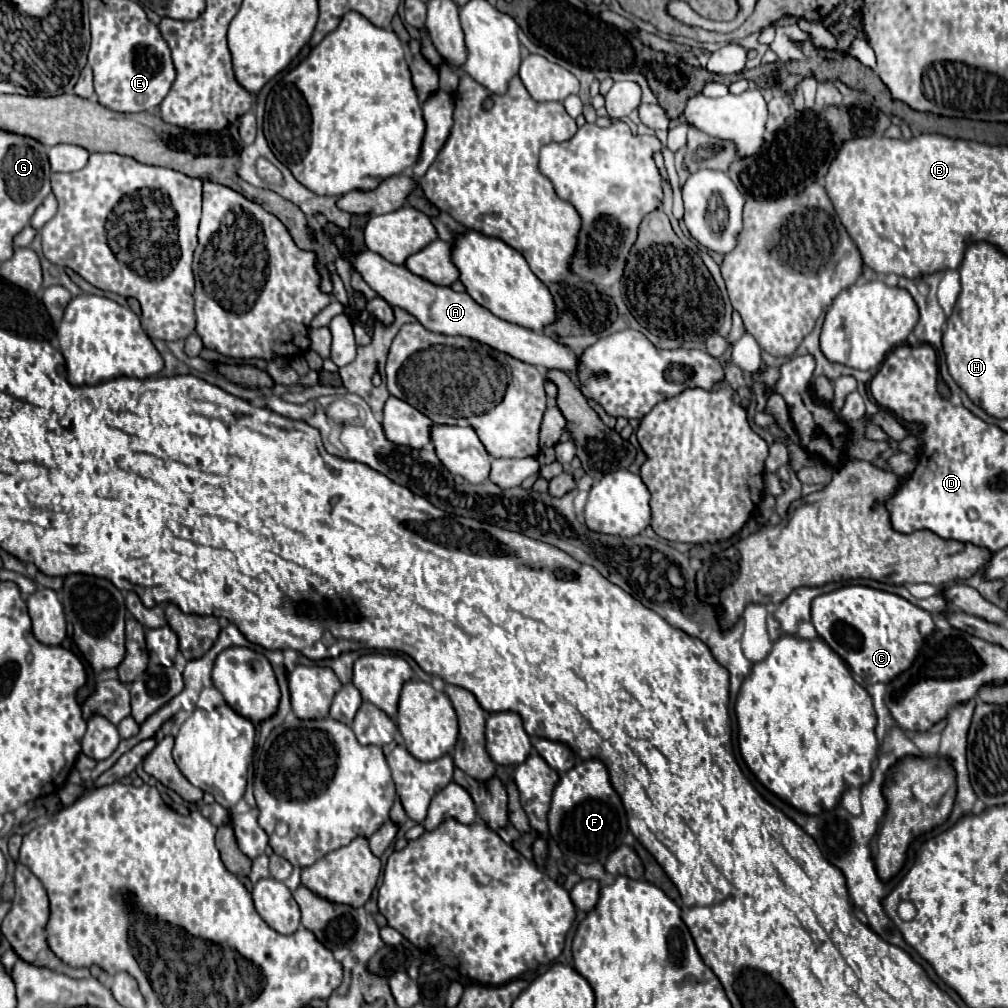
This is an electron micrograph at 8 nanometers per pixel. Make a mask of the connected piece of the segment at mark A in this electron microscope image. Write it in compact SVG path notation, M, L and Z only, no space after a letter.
M335 236L335 244L345 254L345 258L351 262L351 266L365 278L365 282L381 298L385 298L391 306L399 306L399 308L407 310L409 314L413 314L425 328L439 332L439 334L451 334L451 336L457 334L457 336L477 340L477 342L487 344L495 350L501 350L501 352L505 352L505 354L509 354L509 356L513 356L525 364L533 364L541 370L561 370L561 372L571 372L575 376L579 374L581 358L569 346L563 346L545 334L539 334L539 332L533 332L529 328L505 322L505 320L497 318L495 314L491 314L481 304L477 304L467 292L455 292L449 286L431 284L429 280L423 280L423 278L415 276L413 272L409 272L405 266L391 264L371 250L355 254L349 248L347 240L341 236Z

